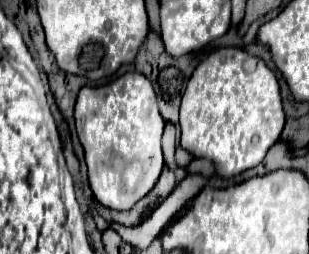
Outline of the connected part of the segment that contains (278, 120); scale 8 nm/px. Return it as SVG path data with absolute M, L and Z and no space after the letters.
M223 47L213 51L205 61L197 65L191 79L187 81L181 99L181 147L193 157L213 161L219 177L233 177L245 169L259 165L267 151L279 141L283 125L285 113L275 73L261 59L241 49Z

